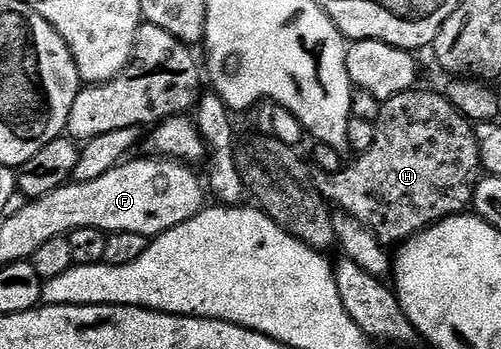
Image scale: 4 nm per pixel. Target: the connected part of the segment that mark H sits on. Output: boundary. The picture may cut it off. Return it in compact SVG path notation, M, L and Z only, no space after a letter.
M418 87L389 98L376 116L374 142L368 151L357 154L355 161L351 165L349 162L339 173L313 170L316 187L327 202L338 204L337 208L343 213L354 213L354 205L362 205L366 225L387 247L401 246L403 241L446 217L465 214L474 199L474 186L480 180L482 163L474 125L447 96L438 93L425 93Z

